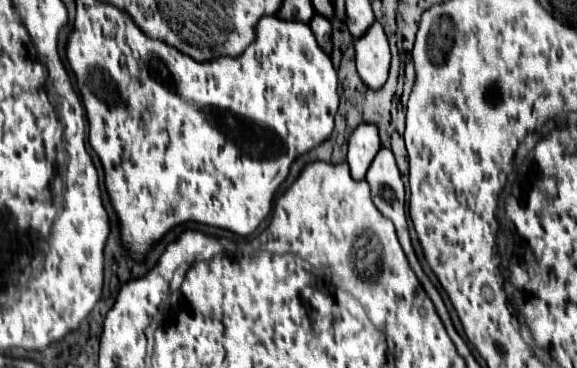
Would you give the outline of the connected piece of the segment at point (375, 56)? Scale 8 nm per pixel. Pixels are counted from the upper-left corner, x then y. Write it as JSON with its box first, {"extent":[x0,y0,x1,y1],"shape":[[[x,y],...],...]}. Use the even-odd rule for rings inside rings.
{"extent":[355,22,391,90],"shape":[[[373,22],[369,30],[355,42],[355,62],[361,80],[369,88],[377,90],[387,82],[391,52],[379,22]]]}

